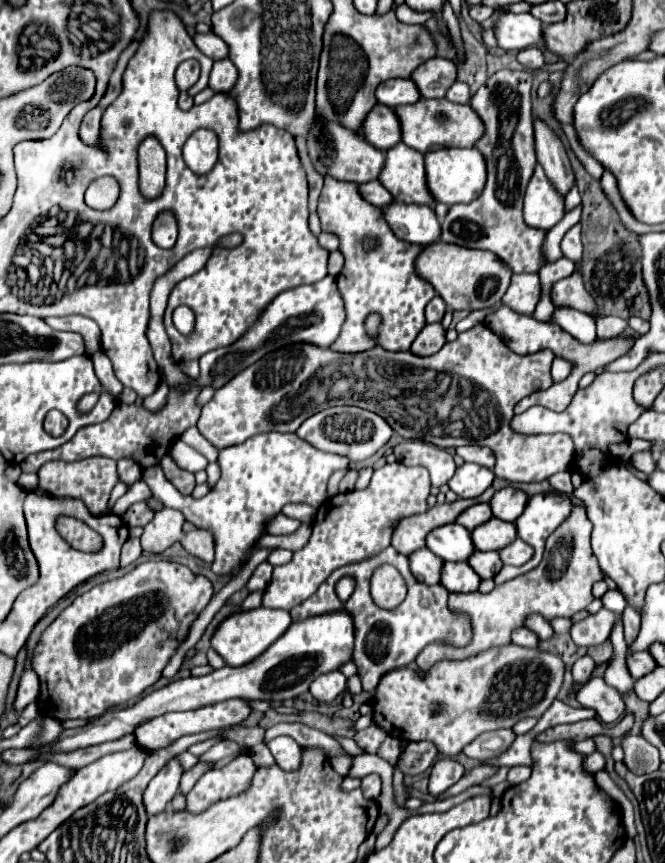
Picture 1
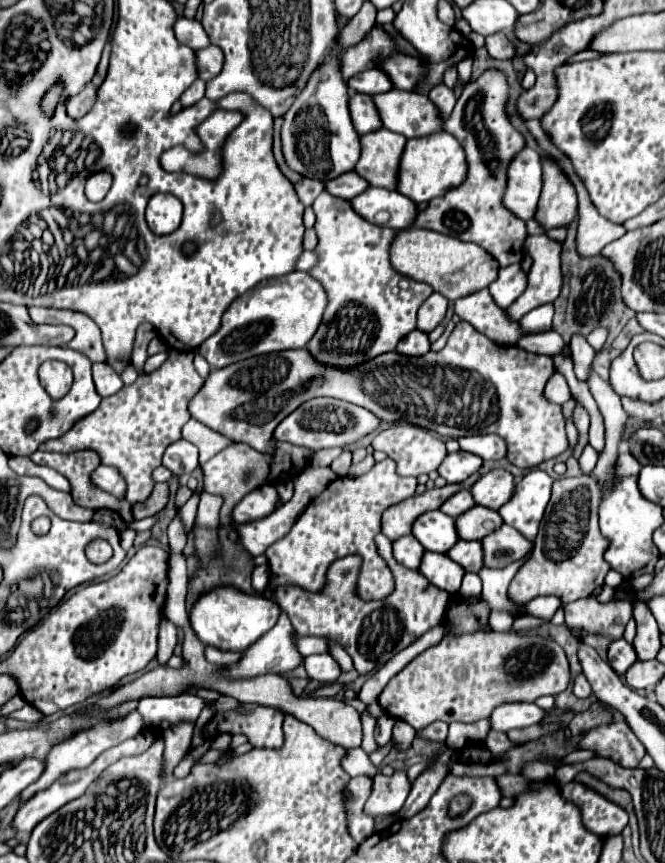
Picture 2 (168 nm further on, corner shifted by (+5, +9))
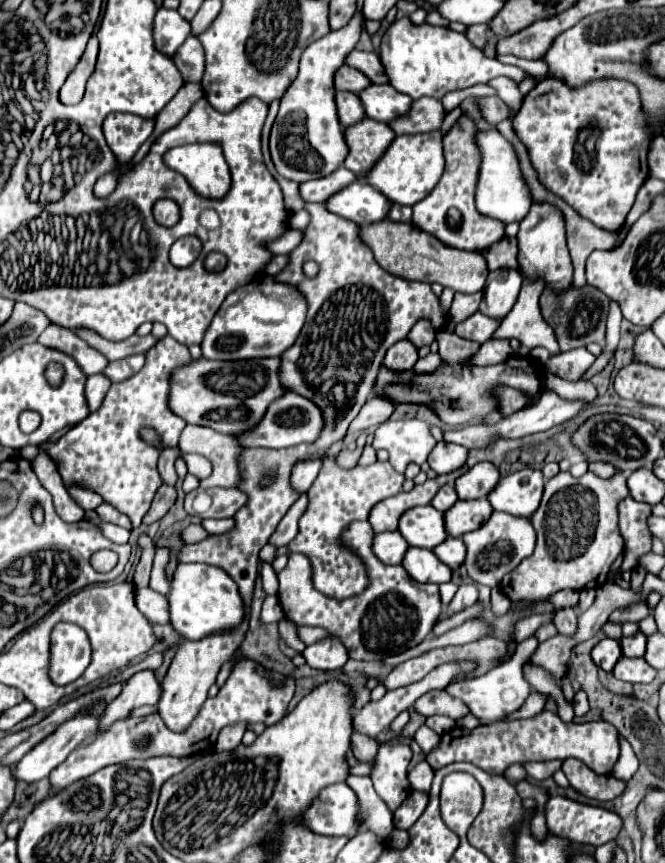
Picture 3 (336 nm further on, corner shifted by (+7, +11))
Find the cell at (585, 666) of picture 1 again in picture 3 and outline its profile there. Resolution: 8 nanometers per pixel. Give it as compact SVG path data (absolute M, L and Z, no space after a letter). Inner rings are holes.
M577 691L575 693L575 699L573 699L573 709L575 709L575 715L585 715L589 711L589 703L587 703L587 695L583 691Z

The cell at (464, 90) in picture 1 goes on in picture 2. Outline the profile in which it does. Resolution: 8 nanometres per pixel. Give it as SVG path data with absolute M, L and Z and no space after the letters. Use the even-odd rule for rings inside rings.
M445 85L435 87L435 89L429 93L429 99L431 99L431 103L437 107L437 113L439 113L441 119L447 119L447 117L451 115L451 111L453 111L453 107L455 107L455 101L457 101L455 93L453 93L451 89L447 89Z

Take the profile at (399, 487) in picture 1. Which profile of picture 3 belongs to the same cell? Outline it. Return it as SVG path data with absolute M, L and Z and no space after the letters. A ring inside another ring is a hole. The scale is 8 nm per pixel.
M333 457L323 461L319 477L307 491L309 505L299 519L299 533L287 545L287 555L301 553L311 561L313 587L317 591L335 599L349 599L367 589L367 565L363 565L363 559L355 551L343 545L341 535L353 521L365 521L379 501L401 493L403 481L405 475L397 473L387 461L375 461L369 467L353 467L349 471L339 469Z

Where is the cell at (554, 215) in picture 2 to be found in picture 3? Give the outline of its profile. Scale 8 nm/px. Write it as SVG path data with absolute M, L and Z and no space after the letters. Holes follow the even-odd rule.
M533 203L527 217L521 221L517 233L519 241L519 271L527 277L543 277L547 285L561 291L573 281L573 267L569 259L569 249L565 241L565 217L559 207L547 203Z

